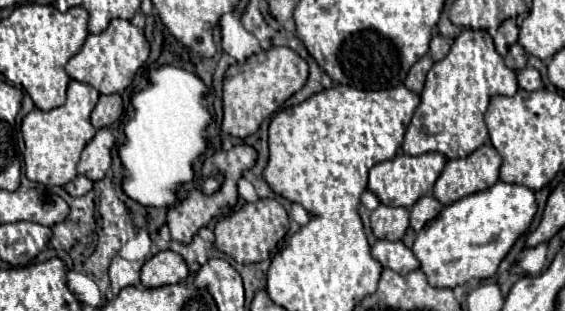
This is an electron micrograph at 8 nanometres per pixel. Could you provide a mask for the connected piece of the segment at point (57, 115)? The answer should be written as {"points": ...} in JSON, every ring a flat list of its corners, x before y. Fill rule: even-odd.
{"points":[[72,79,68,85,66,103,62,107,56,107,52,111,34,109,22,119,20,129,22,129,22,137,26,141,24,163,26,163,26,177,30,181,36,181,36,183,42,183,48,187,52,187,52,185,64,187,78,175,76,165,78,165,80,153,96,133,96,129,90,123,90,113,96,105,98,97,100,97,100,93,92,85]]}

